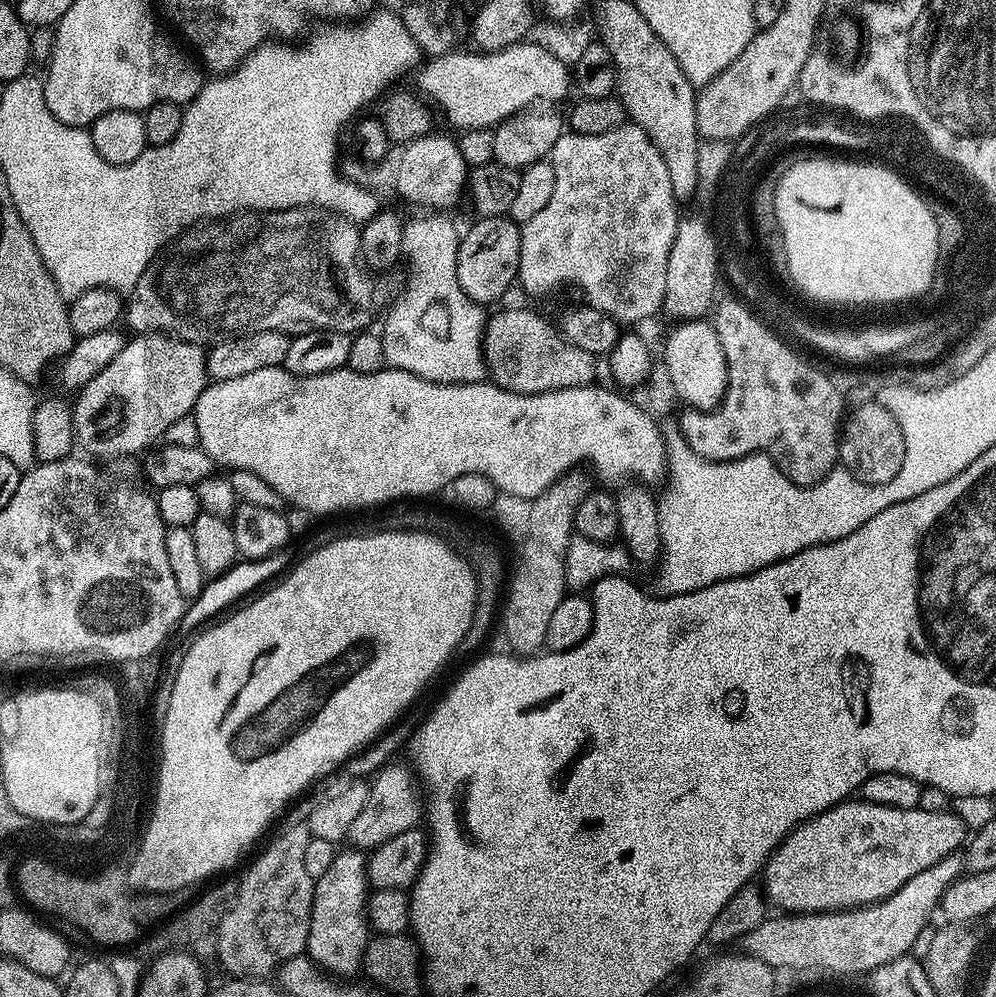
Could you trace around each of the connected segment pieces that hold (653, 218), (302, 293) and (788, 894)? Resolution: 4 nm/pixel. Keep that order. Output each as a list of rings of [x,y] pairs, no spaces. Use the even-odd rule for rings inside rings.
[[[626,122],[621,128],[610,130],[606,134],[594,134],[593,136],[563,135],[554,142],[552,155],[550,157],[554,166],[554,194],[550,202],[539,214],[534,214],[530,222],[522,225],[520,230],[520,275],[518,277],[519,287],[524,287],[532,296],[544,296],[563,284],[573,284],[578,291],[584,295],[583,303],[594,310],[600,310],[602,314],[610,314],[621,325],[636,324],[639,320],[648,320],[664,306],[664,295],[666,294],[666,262],[670,258],[670,246],[674,246],[674,234],[676,227],[682,219],[681,213],[676,213],[678,201],[672,183],[670,182],[670,170],[666,170],[666,162],[662,162],[662,154],[646,138],[646,134],[637,124]],[[568,148],[576,152],[568,160]]]
[[[287,208],[281,212],[241,212],[237,215],[219,220],[201,222],[186,232],[181,232],[164,251],[158,253],[146,266],[146,270],[138,278],[136,285],[130,289],[126,300],[126,324],[136,334],[145,332],[167,332],[170,336],[178,336],[191,344],[211,346],[223,340],[233,340],[246,334],[258,334],[262,330],[283,332],[291,338],[303,332],[321,332],[322,330],[338,330],[355,334],[367,329],[372,320],[372,311],[376,308],[376,284],[373,273],[366,267],[360,254],[360,228],[353,221],[339,216],[337,212],[328,212],[325,208]]]
[[[863,798],[842,800],[811,820],[798,824],[799,831],[792,840],[784,840],[777,846],[762,869],[762,891],[775,907],[776,904],[780,907],[777,909],[788,914],[843,912],[876,904],[894,895],[903,884],[910,882],[910,878],[914,878],[914,874],[930,870],[930,866],[942,862],[942,858],[964,848],[970,828],[954,812],[931,812],[921,808],[898,810],[894,806],[872,804]]]

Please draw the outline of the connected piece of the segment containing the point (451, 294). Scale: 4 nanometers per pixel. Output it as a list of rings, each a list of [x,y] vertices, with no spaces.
[[[447,215],[425,216],[425,220],[409,219],[404,226],[402,252],[409,256],[408,281],[404,297],[393,302],[384,320],[384,363],[435,384],[474,384],[486,376],[486,312],[458,286],[456,259],[461,233],[444,217]]]

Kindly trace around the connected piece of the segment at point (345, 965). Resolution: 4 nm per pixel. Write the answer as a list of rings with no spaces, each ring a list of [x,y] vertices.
[[[360,850],[337,851],[333,864],[312,885],[312,909],[310,910],[310,926],[308,927],[307,956],[325,973],[336,978],[352,978],[361,971],[364,963],[364,952],[368,949],[370,925],[366,915],[366,905],[370,895],[366,856]]]

